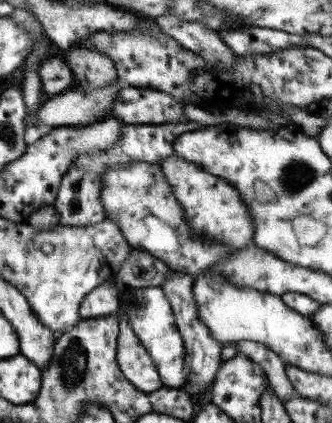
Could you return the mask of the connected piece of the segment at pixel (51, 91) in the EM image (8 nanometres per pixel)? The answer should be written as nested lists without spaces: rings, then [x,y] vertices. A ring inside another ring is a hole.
[[[49,56],[42,61],[38,75],[45,96],[61,94],[74,80],[71,69],[55,56]]]

